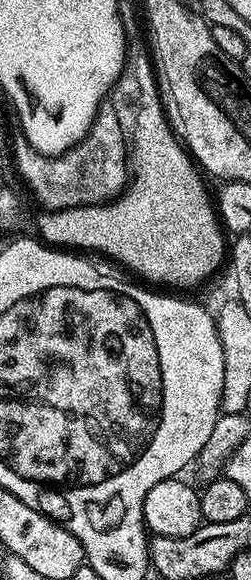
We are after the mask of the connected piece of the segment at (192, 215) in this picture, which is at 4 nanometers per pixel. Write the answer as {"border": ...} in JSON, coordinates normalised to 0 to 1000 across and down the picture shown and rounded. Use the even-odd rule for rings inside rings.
{"border":[[[550,247],[550,250],[518,250],[518,310],[498,319],[490,331],[474,338],[450,340],[434,347],[406,347],[382,353],[315,353],[311,357],[279,357],[275,360],[195,360],[163,366],[163,374],[143,381],[143,395],[155,414],[171,421],[195,426],[267,426],[287,433],[335,433],[319,429],[371,429],[382,436],[418,436],[446,450],[466,450],[478,457],[498,457],[526,471],[546,471],[558,479],[578,486],[629,484],[645,478],[645,469],[685,469],[689,481],[717,484],[725,490],[745,491],[749,497],[765,498],[777,491],[809,488],[825,478],[845,478],[876,464],[876,455],[896,455],[900,450],[900,416],[892,422],[892,409],[900,410],[896,397],[884,393],[884,383],[869,372],[869,364],[829,364],[849,353],[849,345],[805,343],[805,333],[797,333],[801,322],[781,319],[785,309],[741,309],[741,274],[693,274],[693,271],[669,271],[661,264],[661,274],[629,274],[637,264],[614,260],[614,247]]]}

